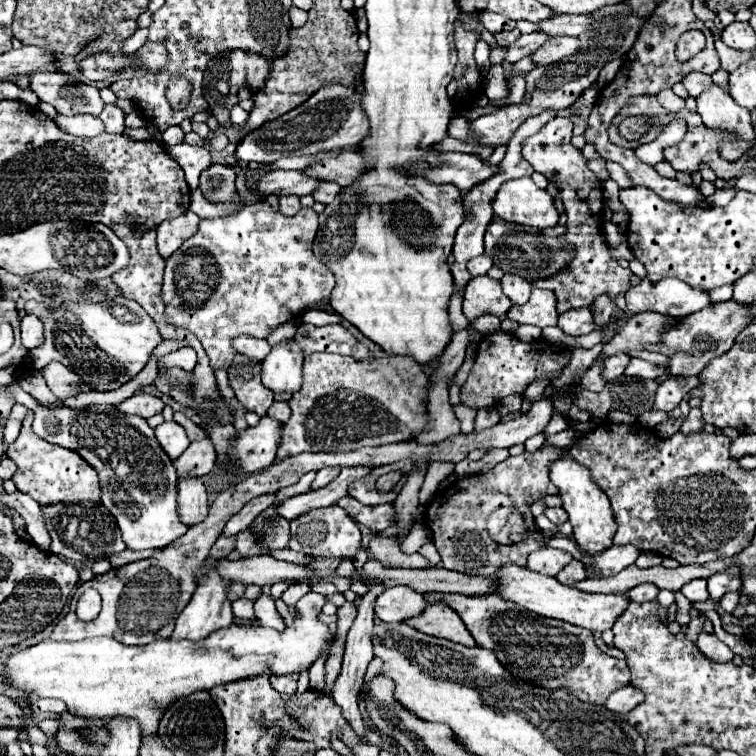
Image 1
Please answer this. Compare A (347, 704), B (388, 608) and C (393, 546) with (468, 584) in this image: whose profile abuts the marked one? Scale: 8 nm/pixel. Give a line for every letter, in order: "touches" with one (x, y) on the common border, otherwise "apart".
A: touches (379, 582)
B: touches (407, 586)
C: touches (400, 566)

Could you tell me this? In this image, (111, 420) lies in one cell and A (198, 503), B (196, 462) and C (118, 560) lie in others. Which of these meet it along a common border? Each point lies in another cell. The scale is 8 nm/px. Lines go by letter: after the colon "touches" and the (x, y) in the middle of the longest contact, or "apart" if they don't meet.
A: touches (176, 507)
B: touches (175, 470)
C: touches (139, 550)

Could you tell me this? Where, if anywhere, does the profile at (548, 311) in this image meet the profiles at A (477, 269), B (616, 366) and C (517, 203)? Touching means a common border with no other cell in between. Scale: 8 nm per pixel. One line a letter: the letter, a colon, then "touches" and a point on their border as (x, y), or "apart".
A: apart
B: apart
C: apart

